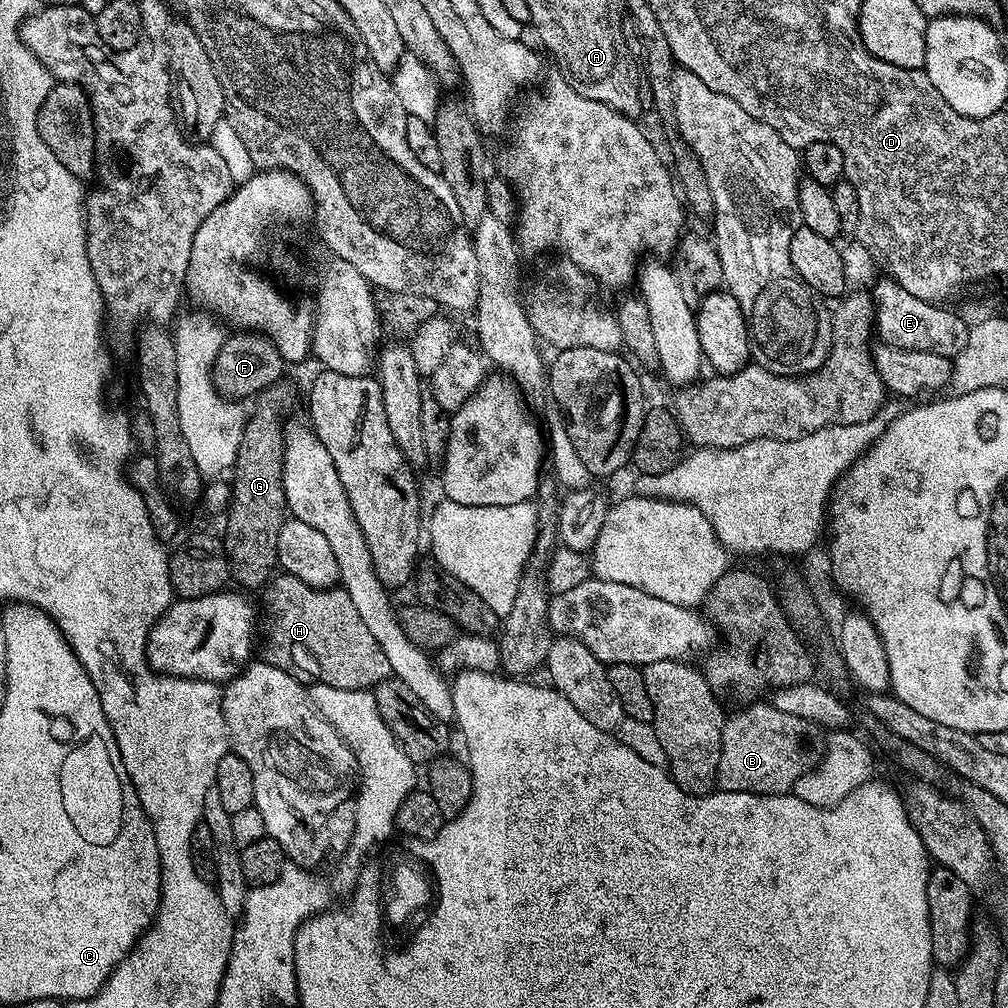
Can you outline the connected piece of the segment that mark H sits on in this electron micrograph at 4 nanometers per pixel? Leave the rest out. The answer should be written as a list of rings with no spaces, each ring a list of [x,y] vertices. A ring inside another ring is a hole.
[[[276,574],[263,589],[262,595],[264,612],[262,608],[262,639],[258,644],[258,652],[264,655],[261,656],[263,663],[278,666],[278,670],[286,670],[286,674],[305,686],[325,684],[342,686],[342,690],[372,690],[392,676],[390,662],[386,662],[382,646],[378,646],[377,640],[371,636],[370,629],[362,622],[354,602],[350,602],[350,594],[346,594],[343,586],[312,588],[302,582],[302,578]]]

